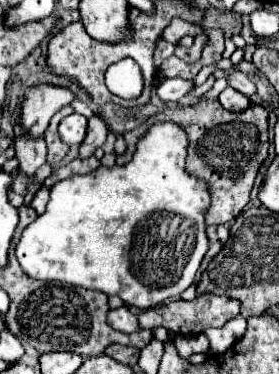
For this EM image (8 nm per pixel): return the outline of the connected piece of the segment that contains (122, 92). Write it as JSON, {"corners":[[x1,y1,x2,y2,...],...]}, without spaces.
{"corners":[[122,59,108,67,106,87,110,89,110,93,122,99,136,99,144,89,142,71,132,59]]}

